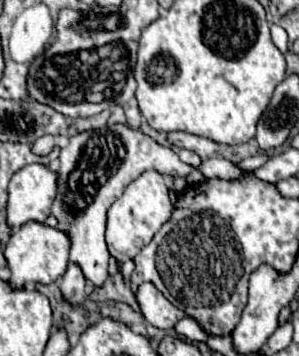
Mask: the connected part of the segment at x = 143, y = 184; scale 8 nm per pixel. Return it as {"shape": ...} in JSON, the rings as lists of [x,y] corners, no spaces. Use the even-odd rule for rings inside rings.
{"shape":[[[148,170],[140,178],[136,178],[124,194],[112,202],[108,210],[108,224],[106,224],[106,244],[110,254],[122,264],[126,260],[132,260],[160,230],[160,226],[172,216],[172,202],[168,196],[168,186],[162,174],[156,170]]]}

